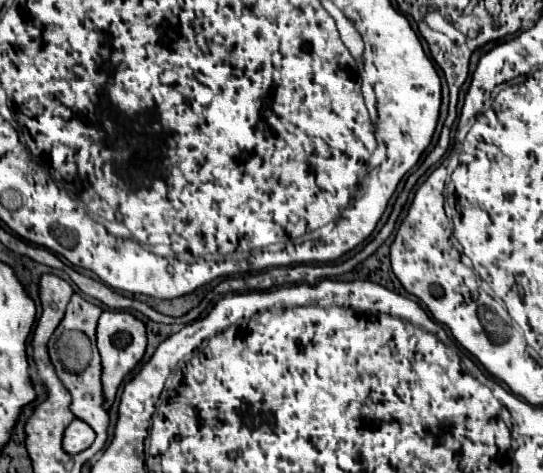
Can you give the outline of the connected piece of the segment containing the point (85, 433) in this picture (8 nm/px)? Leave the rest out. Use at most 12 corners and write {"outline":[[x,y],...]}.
{"outline":[[76,418],[64,432],[70,454],[86,450],[94,442],[92,426]]}

